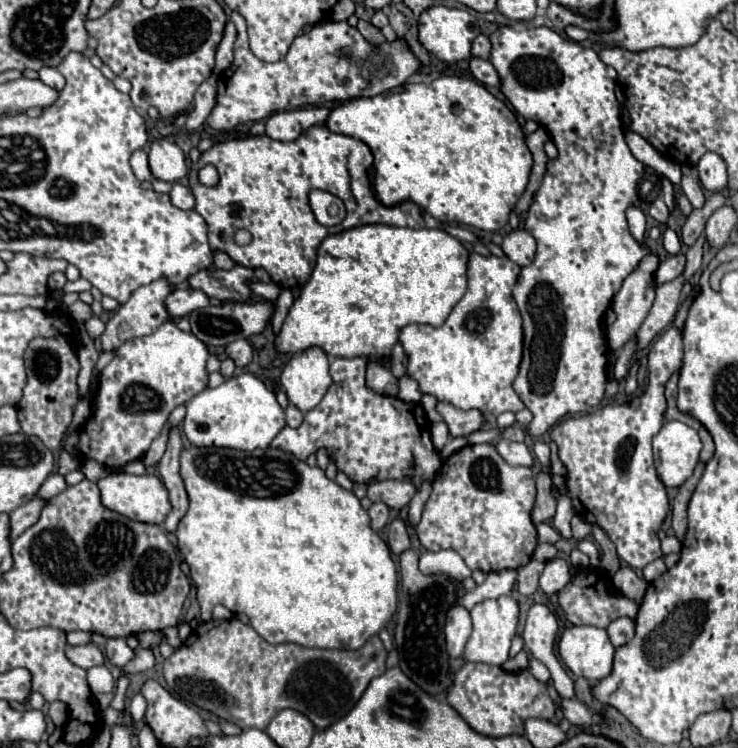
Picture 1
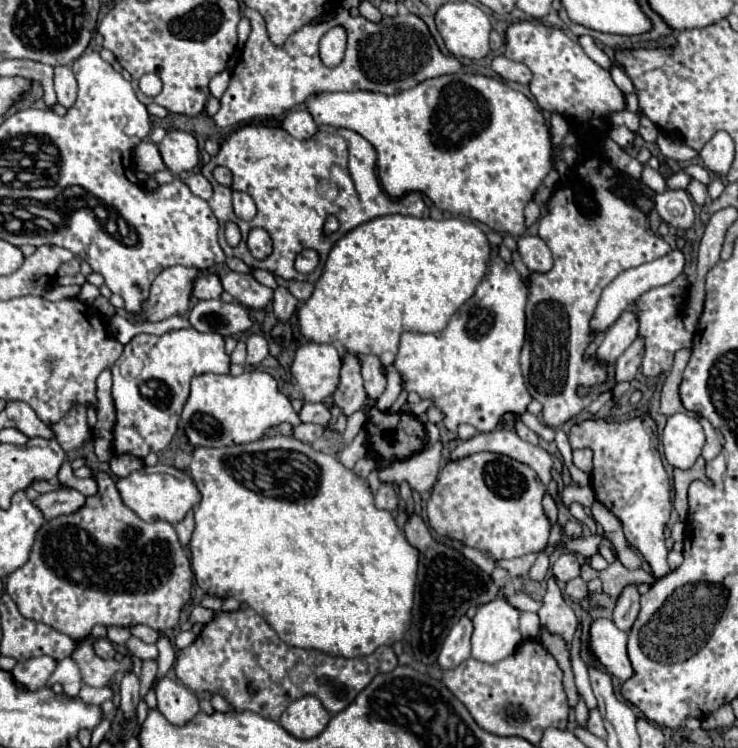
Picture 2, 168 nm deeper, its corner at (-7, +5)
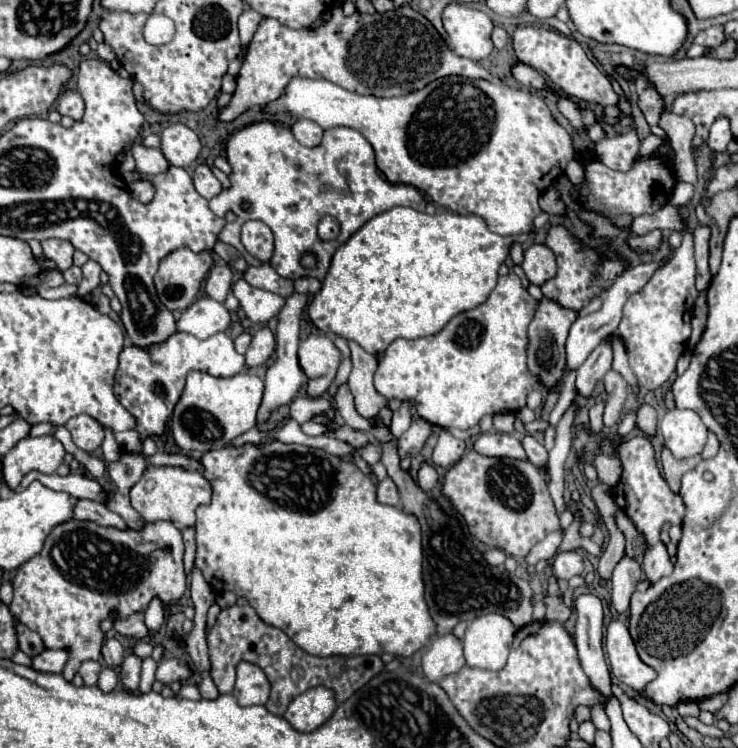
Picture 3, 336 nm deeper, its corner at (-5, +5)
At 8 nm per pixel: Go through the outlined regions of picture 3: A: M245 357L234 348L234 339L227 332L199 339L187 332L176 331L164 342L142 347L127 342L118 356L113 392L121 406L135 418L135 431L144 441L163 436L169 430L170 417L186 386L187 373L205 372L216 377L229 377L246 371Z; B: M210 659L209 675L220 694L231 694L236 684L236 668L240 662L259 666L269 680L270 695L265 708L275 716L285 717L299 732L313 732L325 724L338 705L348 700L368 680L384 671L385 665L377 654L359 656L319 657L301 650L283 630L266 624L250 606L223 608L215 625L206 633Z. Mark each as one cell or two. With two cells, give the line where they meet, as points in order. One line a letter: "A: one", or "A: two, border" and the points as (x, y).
A: one
B: two, border (337, 705), (333, 693), (327, 687), (320, 684), (299, 693), (286, 707), (284, 716)

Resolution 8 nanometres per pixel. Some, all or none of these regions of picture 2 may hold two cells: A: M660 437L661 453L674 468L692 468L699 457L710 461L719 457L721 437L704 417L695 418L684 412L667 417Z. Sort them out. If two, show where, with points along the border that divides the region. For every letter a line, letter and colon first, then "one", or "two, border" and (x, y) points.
A: two, border (699, 418), (698, 422), (703, 429), (705, 437), (701, 456)

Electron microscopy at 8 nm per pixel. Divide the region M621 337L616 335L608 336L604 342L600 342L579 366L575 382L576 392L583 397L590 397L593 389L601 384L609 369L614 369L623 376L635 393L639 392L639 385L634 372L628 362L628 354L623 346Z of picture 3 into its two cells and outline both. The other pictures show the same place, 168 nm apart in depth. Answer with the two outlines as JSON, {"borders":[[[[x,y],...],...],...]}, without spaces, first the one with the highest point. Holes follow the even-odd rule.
{"borders":[[[[616,335],[608,336],[608,341],[611,342],[613,353],[614,353],[614,360],[612,369],[616,372],[619,372],[619,375],[623,376],[627,383],[630,384],[630,387],[635,393],[639,392],[639,385],[637,382],[637,378],[635,377],[634,372],[632,372],[631,367],[628,362],[628,354],[623,346],[623,342],[621,341],[621,337]]],[[[605,339],[600,342],[586,358],[585,362],[579,366],[577,371],[577,379],[575,382],[576,392],[583,397],[590,397],[593,389],[601,384],[605,374],[612,369],[614,353],[611,342]]]]}

